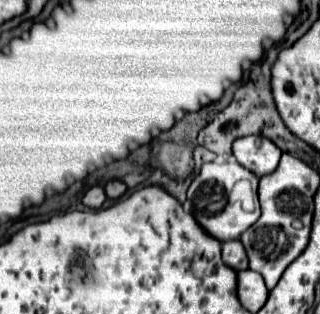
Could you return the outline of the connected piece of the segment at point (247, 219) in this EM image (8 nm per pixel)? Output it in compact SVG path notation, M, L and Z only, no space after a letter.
M209 162L209 164L203 164L201 172L195 176L195 180L191 182L191 186L187 190L187 200L191 202L191 214L195 216L197 224L209 236L213 236L219 242L239 238L261 214L259 210L245 212L241 206L229 206L227 204L227 196L229 196L231 188L235 186L235 182L239 182L243 178L247 178L251 182L257 182L257 176L251 174L247 168L243 168L237 162Z

